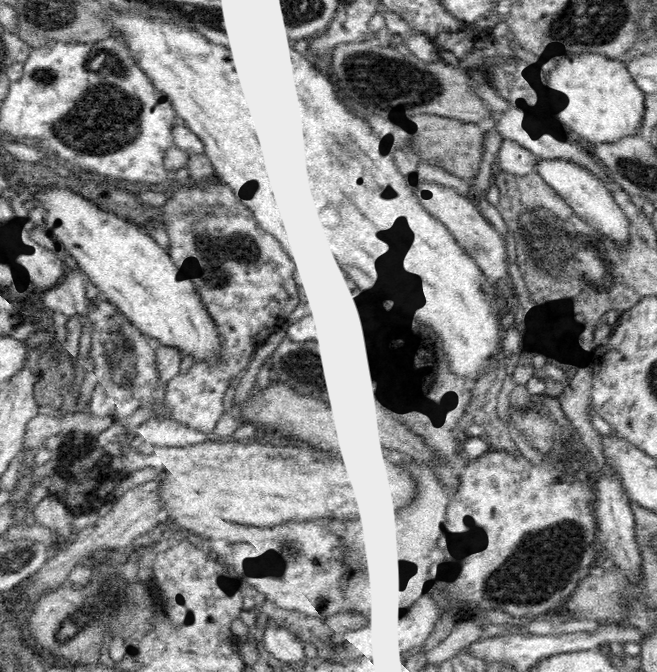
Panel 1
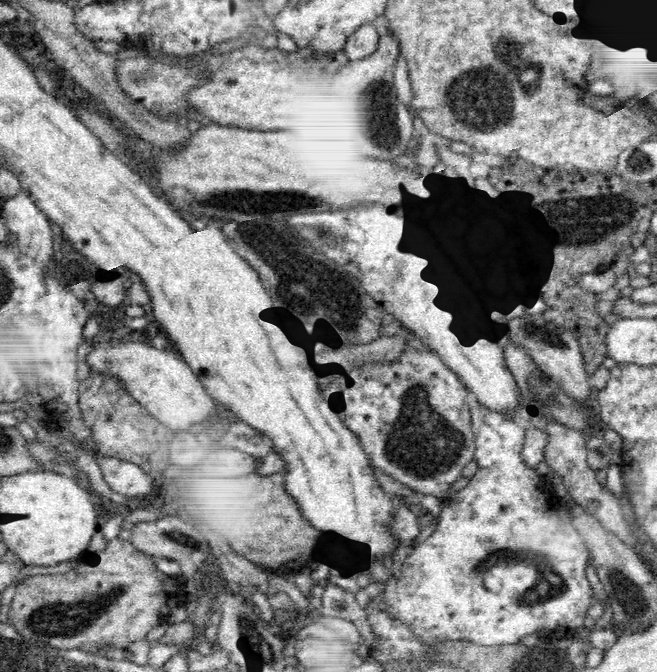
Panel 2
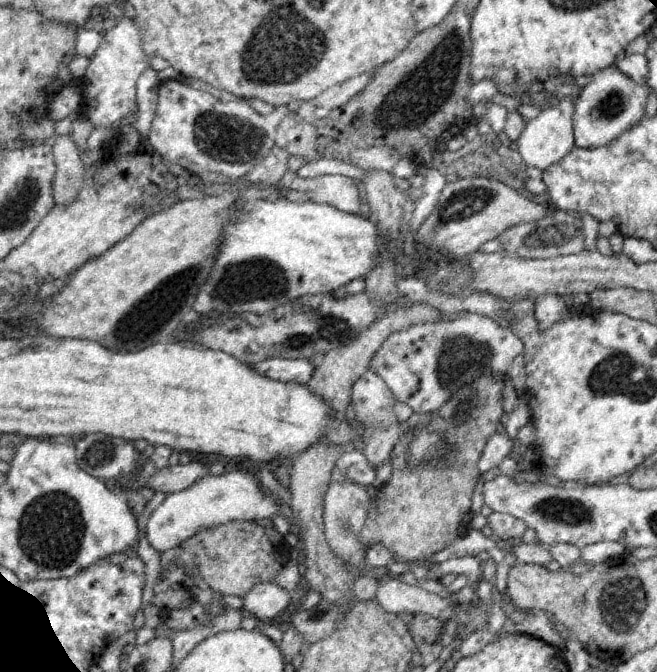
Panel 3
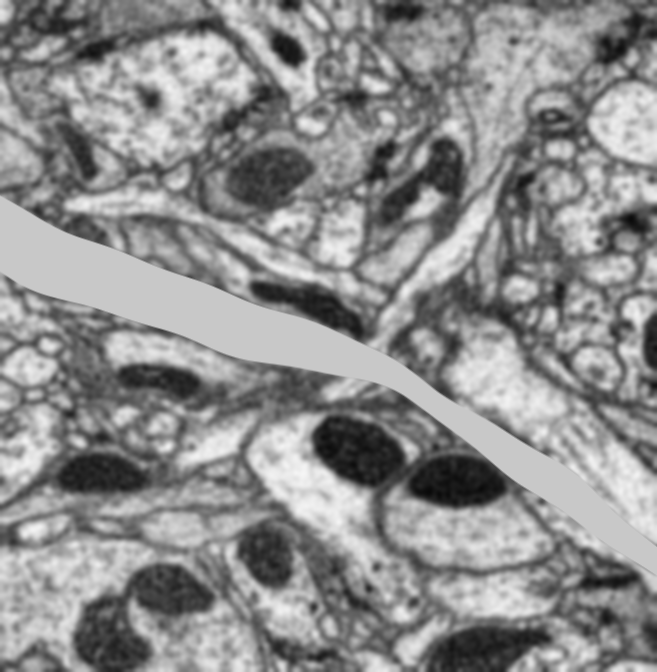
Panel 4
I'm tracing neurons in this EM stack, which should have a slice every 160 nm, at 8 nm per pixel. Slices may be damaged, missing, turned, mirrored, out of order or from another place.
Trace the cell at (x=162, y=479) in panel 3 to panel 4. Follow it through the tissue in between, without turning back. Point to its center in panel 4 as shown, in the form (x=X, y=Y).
(x=518, y=289)

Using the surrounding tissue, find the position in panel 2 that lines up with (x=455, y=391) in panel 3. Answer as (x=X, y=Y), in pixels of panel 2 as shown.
(x=393, y=460)

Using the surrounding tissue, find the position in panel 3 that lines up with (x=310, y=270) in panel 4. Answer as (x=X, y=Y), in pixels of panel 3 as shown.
(x=381, y=354)

